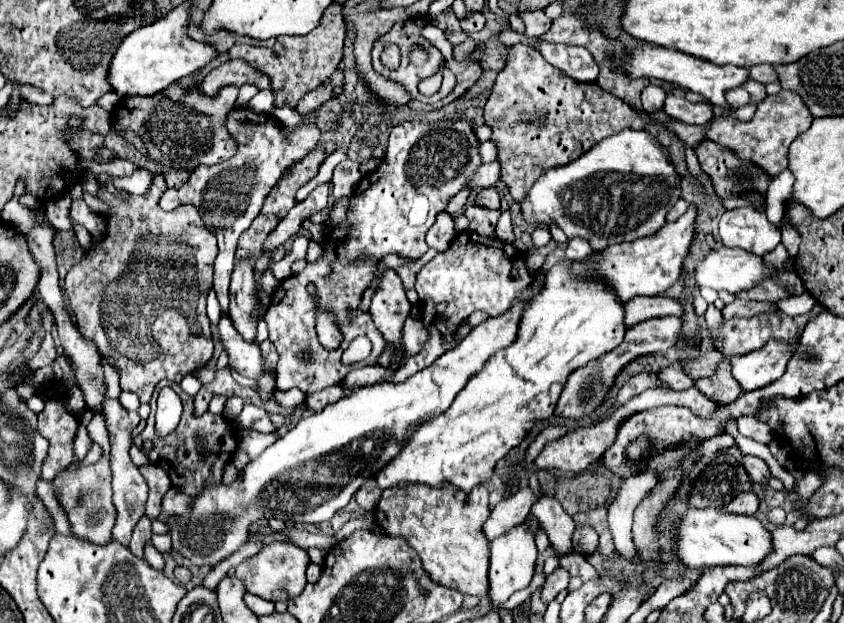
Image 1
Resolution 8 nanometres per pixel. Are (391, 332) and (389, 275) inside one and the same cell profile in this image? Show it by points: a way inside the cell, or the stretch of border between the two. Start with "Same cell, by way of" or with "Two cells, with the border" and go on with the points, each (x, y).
Same cell, by way of (381, 308), (377, 298), (385, 294)

